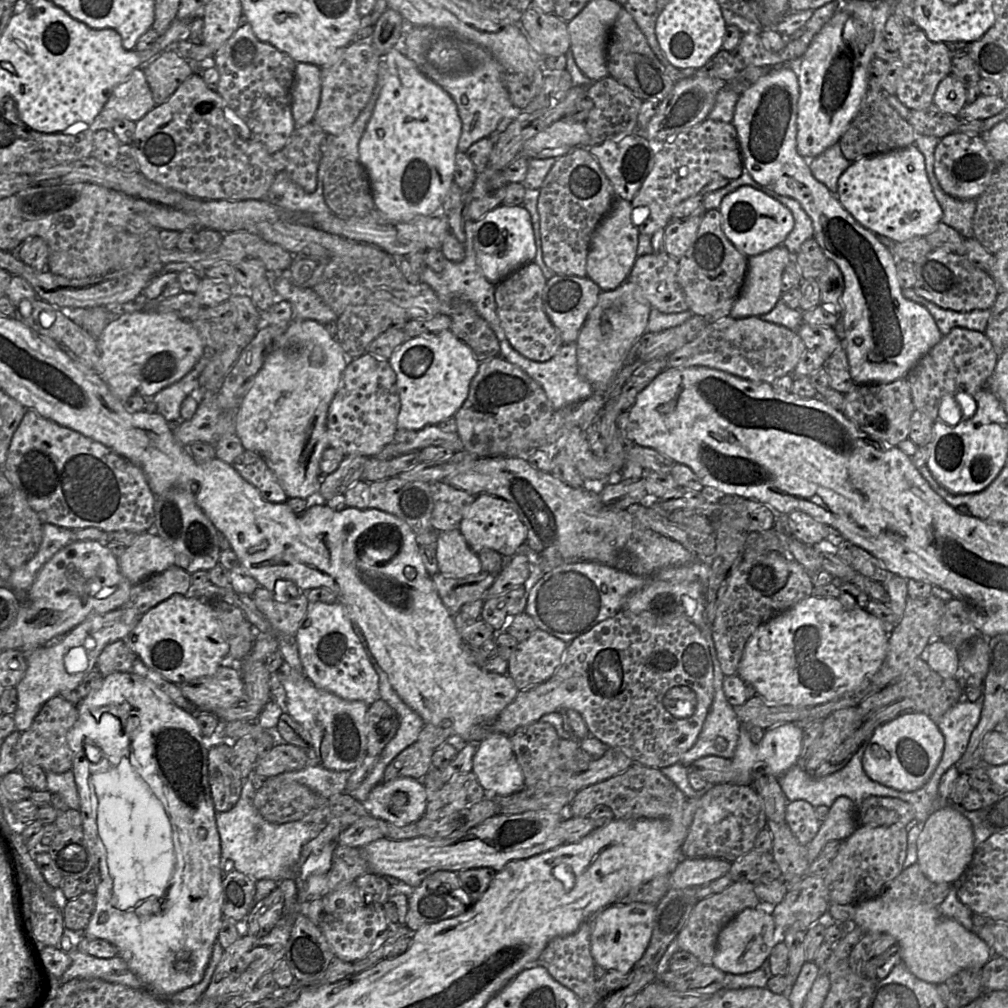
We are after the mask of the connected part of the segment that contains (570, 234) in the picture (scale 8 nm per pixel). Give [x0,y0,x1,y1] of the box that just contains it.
[538,148,616,277]

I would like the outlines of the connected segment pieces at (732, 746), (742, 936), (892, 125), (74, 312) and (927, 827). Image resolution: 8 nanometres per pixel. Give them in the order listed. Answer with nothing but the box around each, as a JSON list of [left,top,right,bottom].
[[680,660,740,767],[713,909,779,974],[839,89,914,162],[60,306,118,339],[917,803,975,884]]

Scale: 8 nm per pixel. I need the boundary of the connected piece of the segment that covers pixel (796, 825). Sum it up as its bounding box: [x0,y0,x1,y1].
[785,800,821,846]

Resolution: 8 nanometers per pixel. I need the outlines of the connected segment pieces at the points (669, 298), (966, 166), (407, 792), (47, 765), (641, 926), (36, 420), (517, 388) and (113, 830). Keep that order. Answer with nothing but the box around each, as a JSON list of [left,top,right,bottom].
[[627,253,689,313],[935,132,997,199],[361,777,427,827],[15,696,78,773],[590,902,656,975],[1,409,155,532],[455,356,557,458],[90,752,176,912]]

